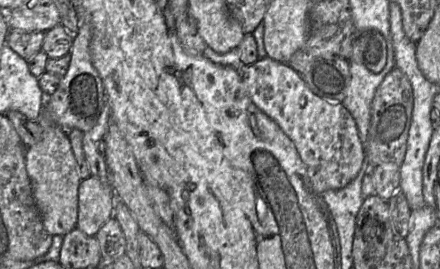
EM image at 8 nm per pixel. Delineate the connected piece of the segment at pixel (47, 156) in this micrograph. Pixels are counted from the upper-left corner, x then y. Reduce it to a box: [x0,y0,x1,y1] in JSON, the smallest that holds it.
[25,105,81,236]

